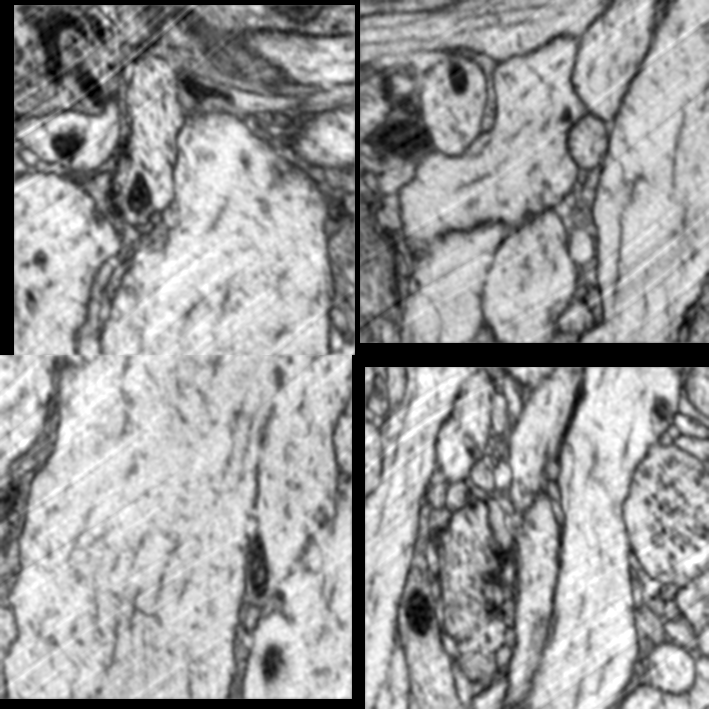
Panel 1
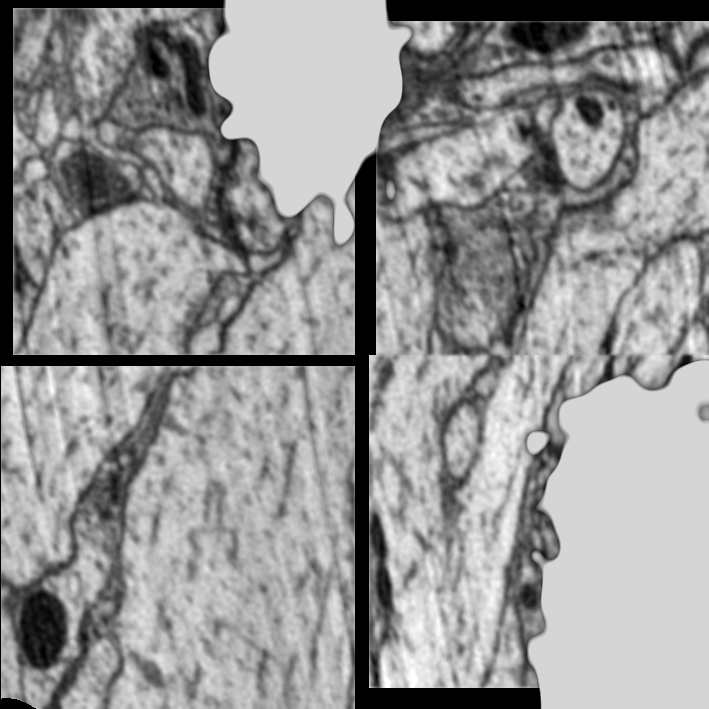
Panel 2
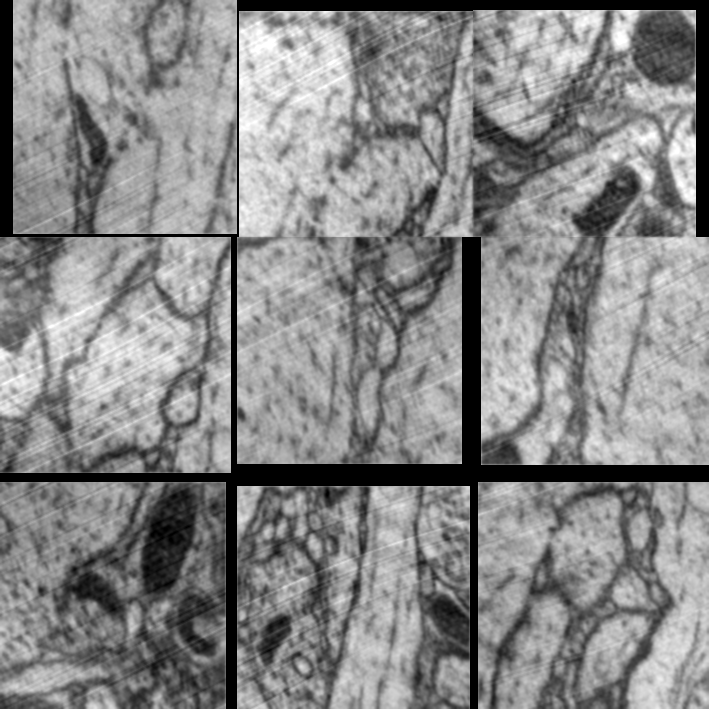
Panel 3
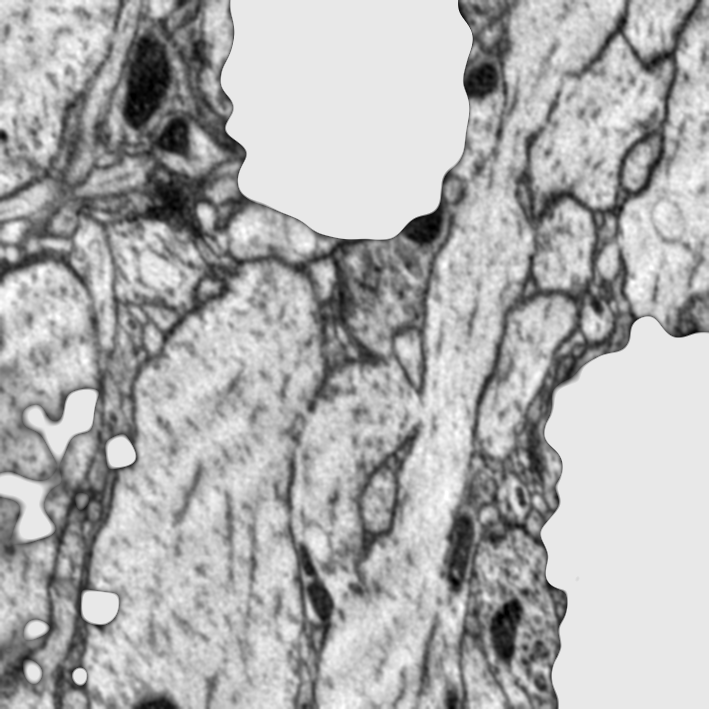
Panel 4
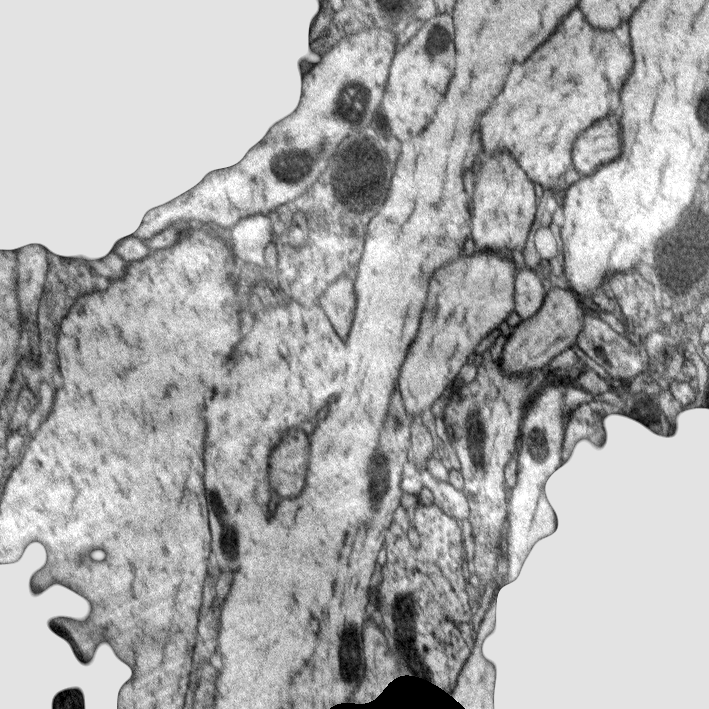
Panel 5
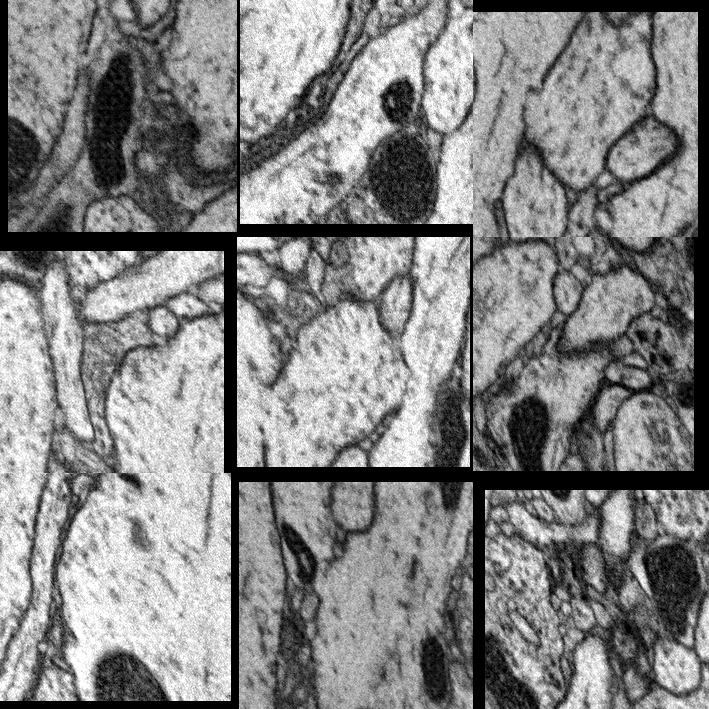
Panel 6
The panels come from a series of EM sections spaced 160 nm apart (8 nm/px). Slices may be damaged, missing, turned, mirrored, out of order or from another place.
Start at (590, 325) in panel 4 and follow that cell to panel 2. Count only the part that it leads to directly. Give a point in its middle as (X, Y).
(693, 349)

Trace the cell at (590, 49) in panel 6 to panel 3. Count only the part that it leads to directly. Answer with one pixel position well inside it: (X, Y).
(112, 400)

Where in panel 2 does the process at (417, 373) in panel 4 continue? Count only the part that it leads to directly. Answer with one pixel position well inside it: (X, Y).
(499, 354)

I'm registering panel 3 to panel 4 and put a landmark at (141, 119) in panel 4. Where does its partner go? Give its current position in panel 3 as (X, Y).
(140, 594)

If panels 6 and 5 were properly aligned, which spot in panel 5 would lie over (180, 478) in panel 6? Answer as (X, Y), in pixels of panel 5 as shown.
(112, 439)

